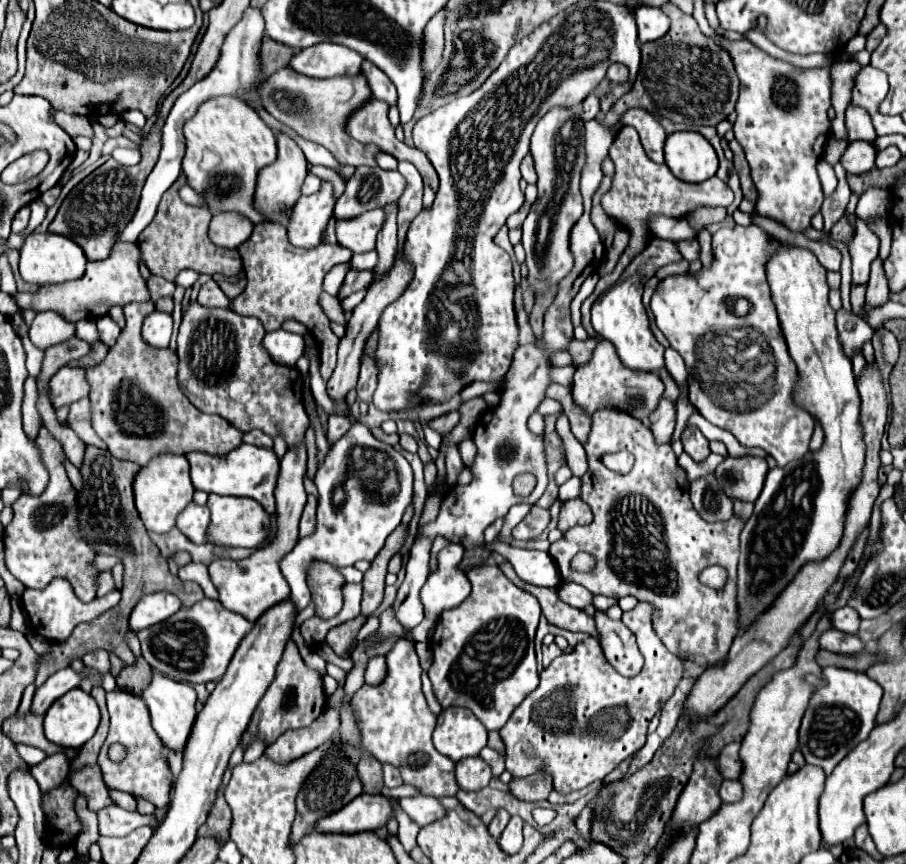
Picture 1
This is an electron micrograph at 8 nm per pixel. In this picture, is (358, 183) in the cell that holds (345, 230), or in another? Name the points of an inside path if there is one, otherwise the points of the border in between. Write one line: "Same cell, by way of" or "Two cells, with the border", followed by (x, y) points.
Two cells, with the border (338, 220), (351, 219), (352, 217), (360, 216), (362, 213), (371, 211), (372, 209), (383, 208)

